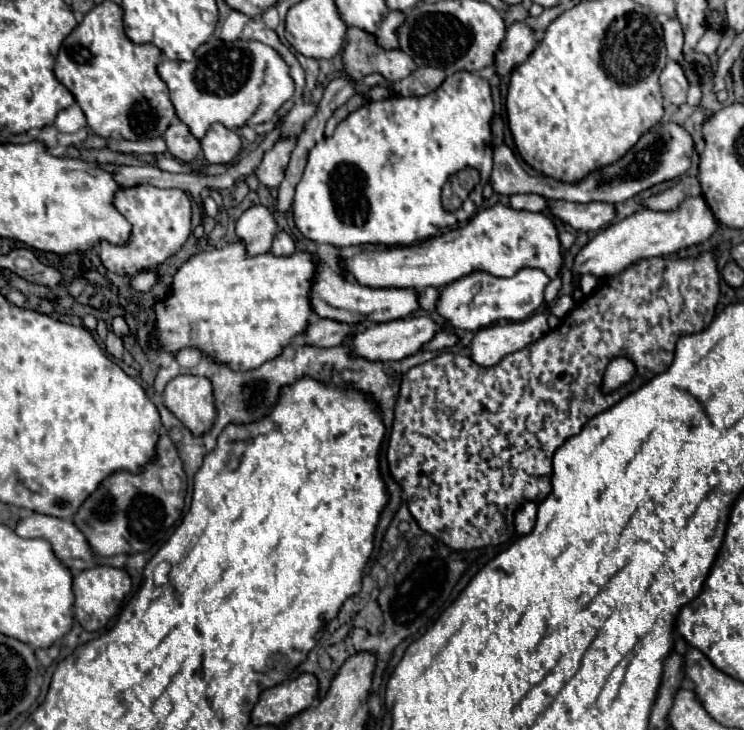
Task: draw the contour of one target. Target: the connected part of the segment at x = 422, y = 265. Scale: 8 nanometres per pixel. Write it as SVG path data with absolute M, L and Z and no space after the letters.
M496 203L478 211L464 227L450 229L410 247L364 251L342 259L340 267L366 287L446 287L472 271L484 271L494 277L512 275L512 259L526 259L526 267L542 269L550 279L562 265L562 245L554 221L544 213L518 211Z

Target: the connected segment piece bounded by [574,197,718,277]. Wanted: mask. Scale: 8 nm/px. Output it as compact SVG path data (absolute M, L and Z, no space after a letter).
M686 197L678 207L668 211L642 209L598 231L576 255L574 273L592 273L596 277L604 277L606 273L618 273L618 269L626 269L626 265L630 265L630 261L638 261L638 257L670 255L684 247L702 243L716 231L716 227L716 217L706 205L704 197Z

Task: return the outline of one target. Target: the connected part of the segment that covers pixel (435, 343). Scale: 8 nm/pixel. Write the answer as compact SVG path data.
M442 331L442 333L438 333L428 345L424 345L424 349L426 351L440 351L440 349L444 349L444 347L452 347L452 345L456 345L460 339L454 335L454 333L448 333L448 331Z

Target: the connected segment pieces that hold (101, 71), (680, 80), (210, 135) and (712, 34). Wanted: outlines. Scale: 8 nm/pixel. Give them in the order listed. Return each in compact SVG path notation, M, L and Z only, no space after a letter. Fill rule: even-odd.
M104 1L92 7L84 21L64 39L56 57L54 73L76 97L86 113L88 127L96 135L128 141L162 137L176 117L170 91L156 71L162 51L156 45L132 43L124 33L122 17L124 11L114 1Z
M668 61L660 75L660 87L664 93L664 99L668 99L674 105L686 103L686 91L688 91L688 81L684 77L684 71L678 63Z
M222 123L212 125L200 143L202 143L202 151L208 163L222 163L222 165L232 163L242 149L240 135L224 127Z
M708 27L708 31L704 33L702 41L696 45L696 51L698 51L698 53L704 53L704 55L712 55L712 53L718 49L720 39L722 39L722 31Z

